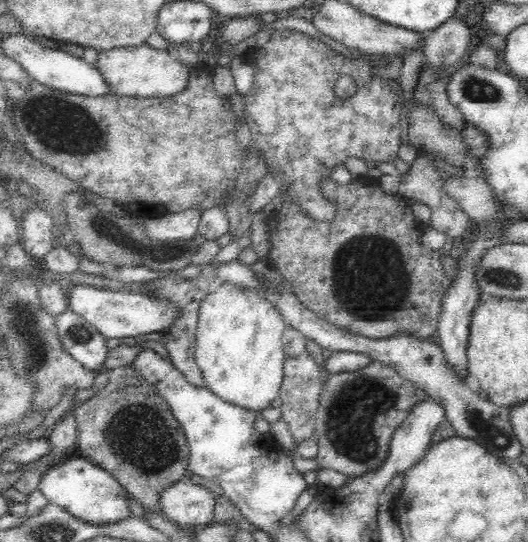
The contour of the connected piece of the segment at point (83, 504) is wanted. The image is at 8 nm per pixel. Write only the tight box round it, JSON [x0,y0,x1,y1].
[38,456,133,524]

